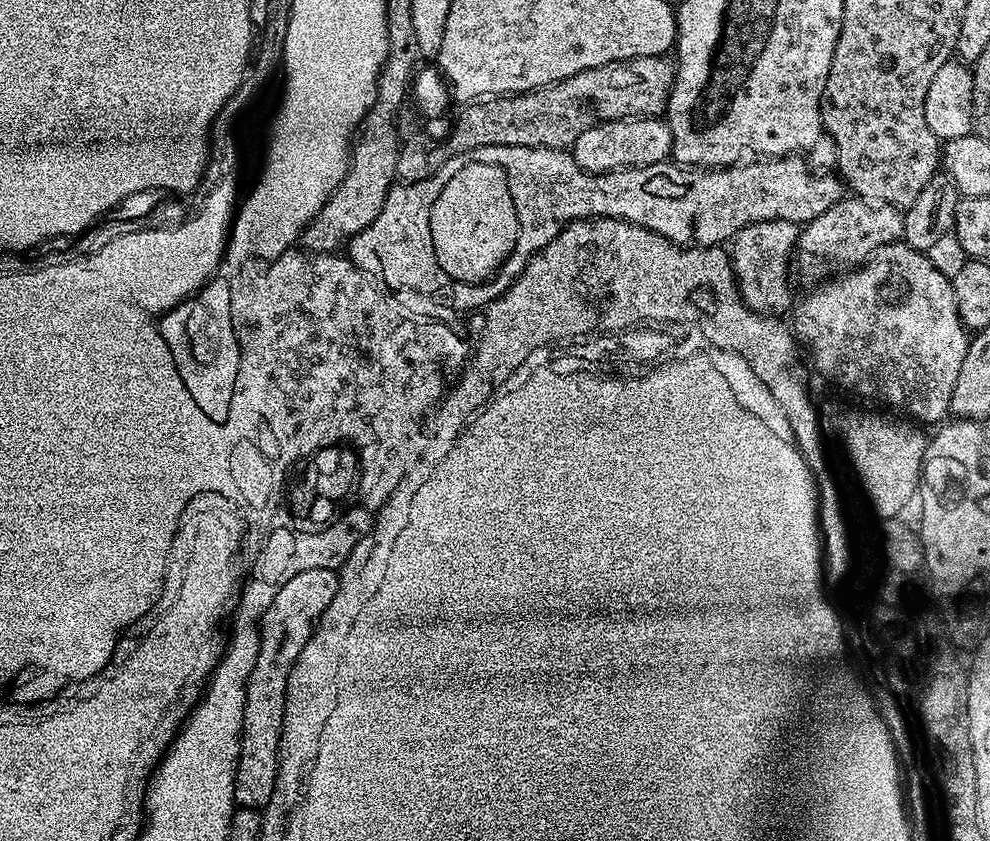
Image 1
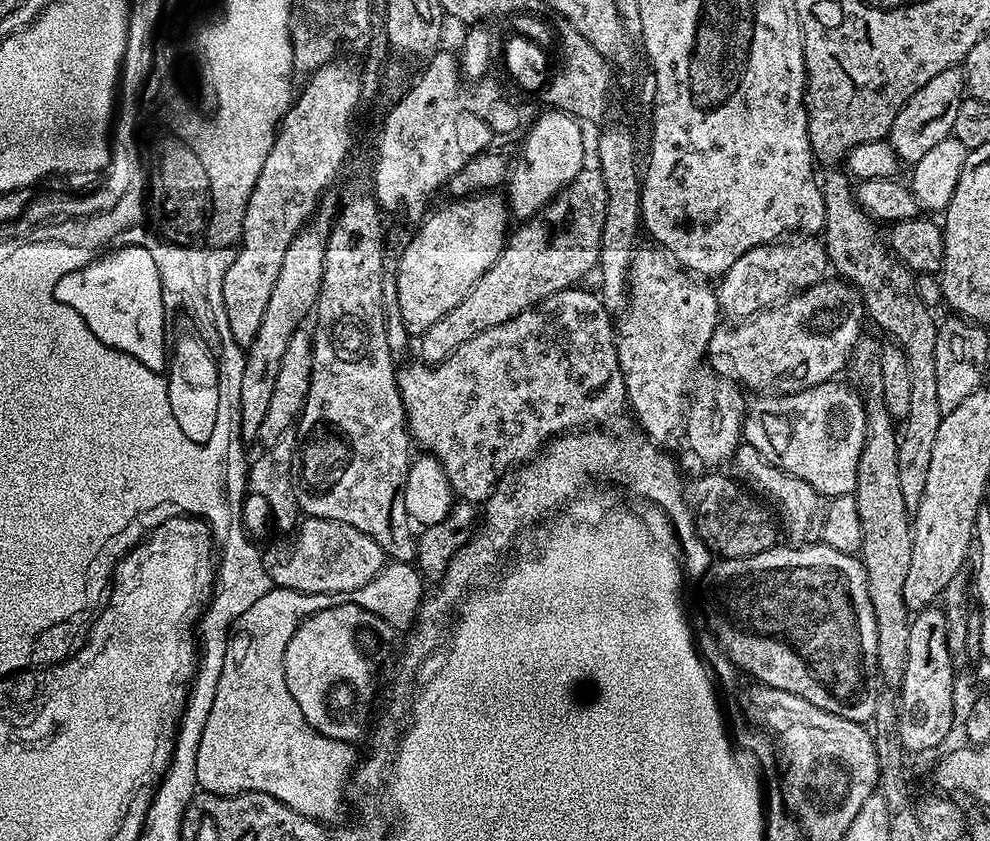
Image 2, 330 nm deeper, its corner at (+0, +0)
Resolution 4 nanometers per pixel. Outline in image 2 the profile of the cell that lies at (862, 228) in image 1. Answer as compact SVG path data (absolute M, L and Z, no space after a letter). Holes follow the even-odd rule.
M828 283L814 284L799 294L793 294L787 300L737 323L740 324L737 328L717 327L712 341L708 343L708 352L711 355L725 356L733 374L741 381L736 380L745 389L757 388L757 393L760 394L799 392L801 388L809 388L839 377L840 371L848 364L852 347L860 340L860 331L866 325L866 311L864 298L855 288L843 283Z

